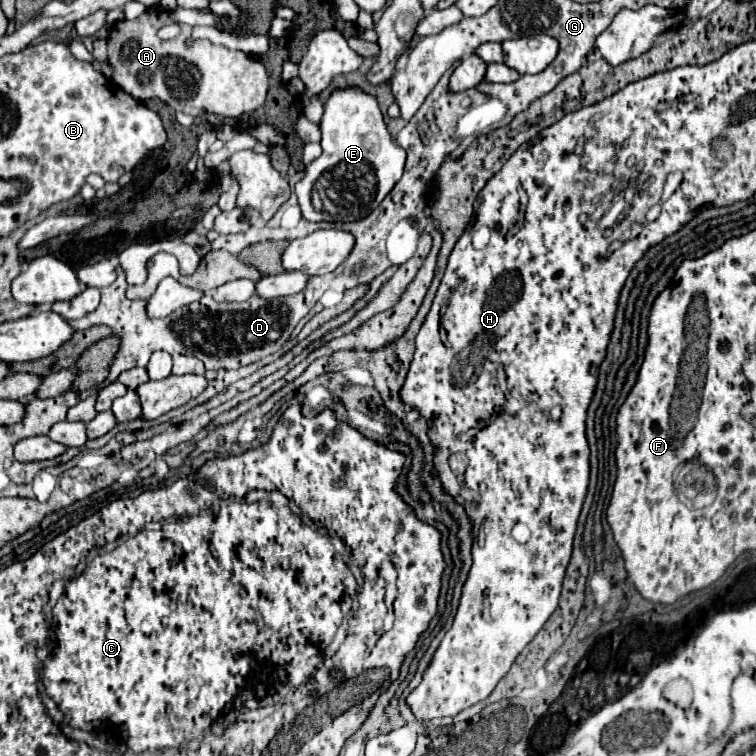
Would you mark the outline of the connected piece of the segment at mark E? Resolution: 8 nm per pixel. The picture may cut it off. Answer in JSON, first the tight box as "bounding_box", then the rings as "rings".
{"bounding_box":[296,88,406,222],"rings":[[[348,88],[334,92],[324,104],[324,118],[320,124],[322,130],[322,156],[316,158],[308,168],[300,182],[296,182],[296,196],[302,210],[302,216],[308,222],[354,222],[368,216],[386,194],[396,186],[402,178],[406,152],[392,140],[386,124],[382,120],[382,112],[374,96],[362,92],[360,88]]]}

